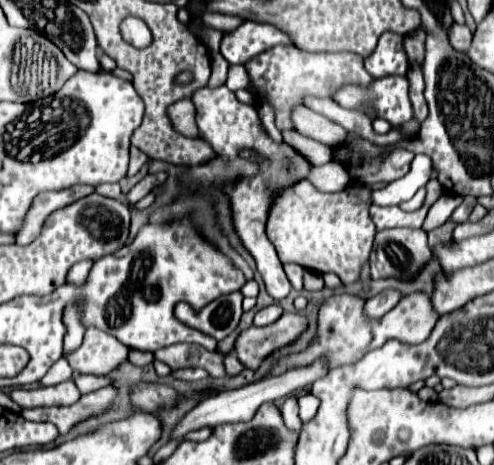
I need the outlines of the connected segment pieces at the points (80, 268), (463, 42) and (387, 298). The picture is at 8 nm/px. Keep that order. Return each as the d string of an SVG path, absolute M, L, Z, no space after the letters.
M83 261L83 263L79 263L79 265L75 265L75 267L71 267L71 271L69 271L69 275L67 275L67 283L71 283L71 285L85 285L87 283L87 277L89 277L89 271L91 271L91 261Z
M455 23L455 29L451 29L451 43L455 45L455 49L467 51L471 47L471 39L473 39L471 31L465 25Z
M383 291L375 297L371 297L363 307L365 317L367 319L381 319L383 313L389 313L389 309L393 309L399 303L399 299L401 299L399 291Z

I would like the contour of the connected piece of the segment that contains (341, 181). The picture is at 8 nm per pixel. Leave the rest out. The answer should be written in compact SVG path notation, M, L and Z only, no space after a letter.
M329 161L327 165L315 167L307 179L319 191L343 191L349 185L351 175L349 175L349 169L339 161Z

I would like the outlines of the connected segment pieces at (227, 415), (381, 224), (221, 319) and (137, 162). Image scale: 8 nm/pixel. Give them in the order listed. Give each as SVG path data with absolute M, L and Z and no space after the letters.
M315 359L311 365L305 365L305 367L297 367L297 369L289 369L281 375L275 375L275 377L265 377L257 383L251 383L247 387L241 387L241 389L233 389L233 391L221 391L221 393L213 393L209 397L205 397L203 401L199 401L177 425L175 429L171 431L171 439L181 439L185 437L187 433L195 431L195 429L201 429L201 427L215 427L217 423L237 423L237 421L249 421L257 409L267 401L267 403L273 403L277 399L283 399L283 397L289 397L301 389L307 389L311 387L317 379L325 377L329 373L329 363L327 359Z
M373 205L371 207L371 219L377 225L377 231L381 229L393 229L393 227L421 227L425 217L427 217L427 207L413 211L413 213L405 213L399 207L379 207Z
M235 291L229 295L217 297L215 301L205 305L201 311L193 311L189 303L179 303L175 307L175 317L181 323L221 341L239 325L239 319L243 313L241 301L243 301L243 295Z
M131 147L131 163L129 163L129 175L133 175L133 171L139 171L145 163L149 161L149 157L137 149L137 147Z

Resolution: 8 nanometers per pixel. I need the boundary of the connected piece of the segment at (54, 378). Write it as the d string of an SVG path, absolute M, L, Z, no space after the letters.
M61 357L47 373L45 377L41 379L41 385L55 385L55 383L61 383L61 381L67 381L71 379L71 367L67 363L67 359Z

